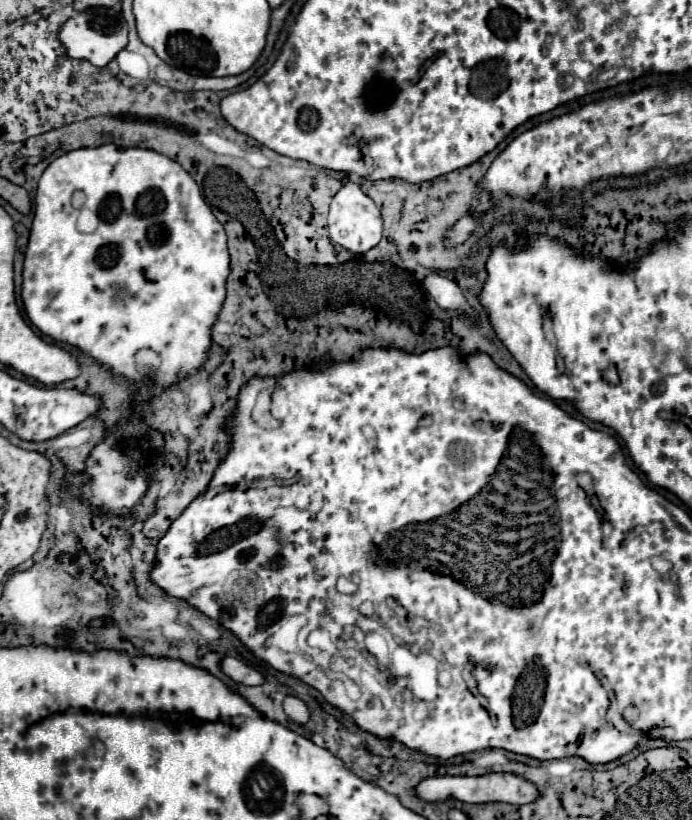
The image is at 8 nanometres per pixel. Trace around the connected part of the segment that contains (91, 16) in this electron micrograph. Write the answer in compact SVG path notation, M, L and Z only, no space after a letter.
M93 6L83 12L75 12L69 20L65 20L65 24L61 24L57 38L61 40L71 58L87 60L99 68L107 66L127 46L127 28L121 6Z

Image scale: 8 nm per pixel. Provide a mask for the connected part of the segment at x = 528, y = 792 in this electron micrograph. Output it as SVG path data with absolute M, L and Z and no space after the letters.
M487 772L483 776L437 776L437 778L425 778L417 786L417 796L427 800L427 802L437 802L437 800L447 800L449 796L461 800L461 802L471 802L471 804L481 804L481 802L507 802L507 804L531 804L535 802L541 792L539 788L525 780L523 776L511 774L511 772Z

